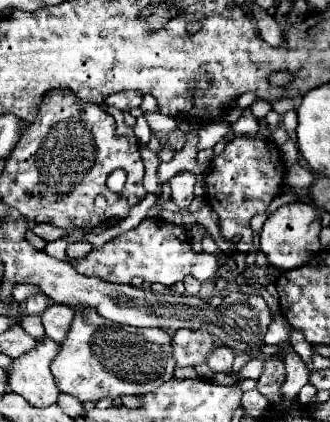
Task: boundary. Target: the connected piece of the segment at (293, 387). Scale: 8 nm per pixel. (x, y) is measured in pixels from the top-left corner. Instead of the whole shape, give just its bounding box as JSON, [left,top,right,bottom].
[281,346,311,400]

